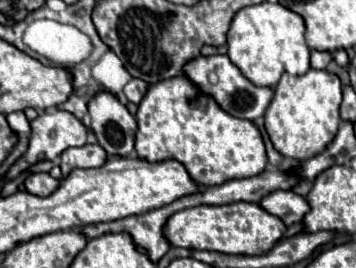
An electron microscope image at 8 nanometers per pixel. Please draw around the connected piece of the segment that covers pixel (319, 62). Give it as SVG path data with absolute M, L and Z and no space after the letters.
M315 49L311 51L311 67L313 67L313 69L325 69L331 59L333 59L331 53L319 53L319 51L315 51Z

